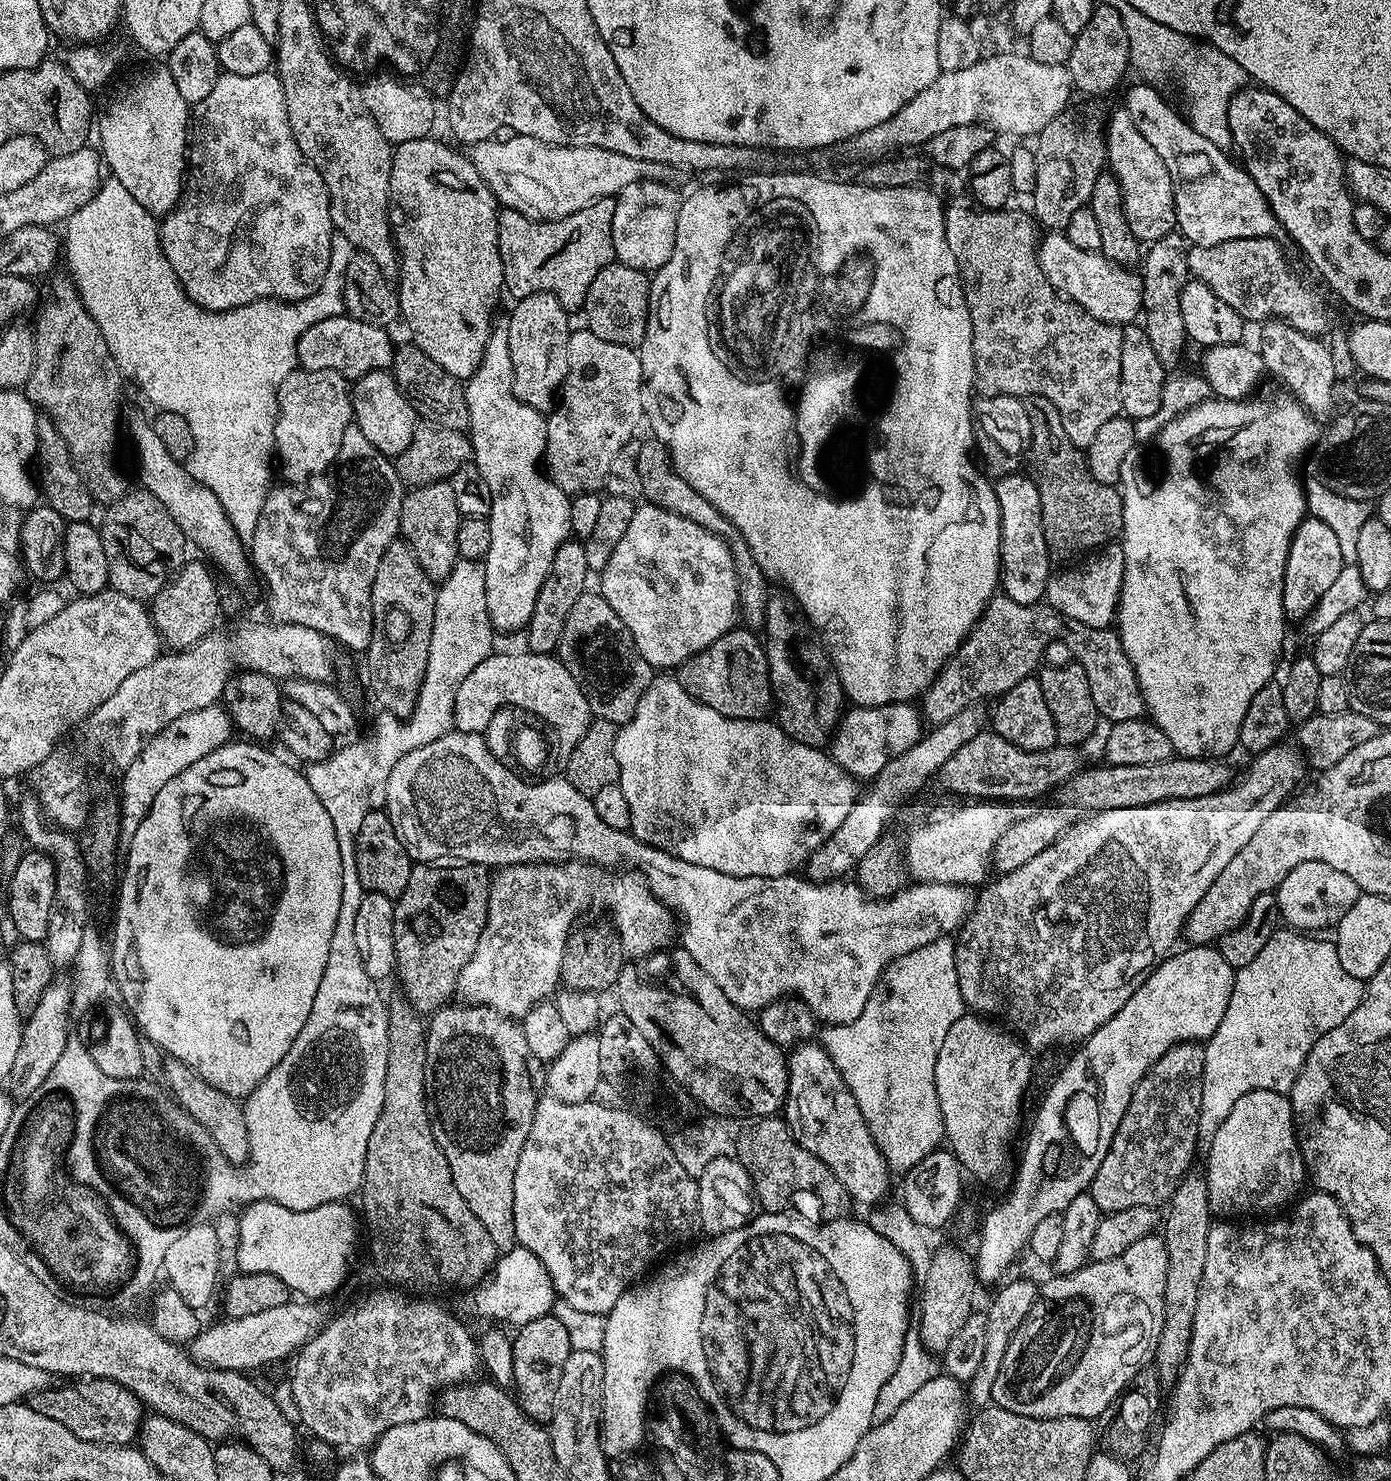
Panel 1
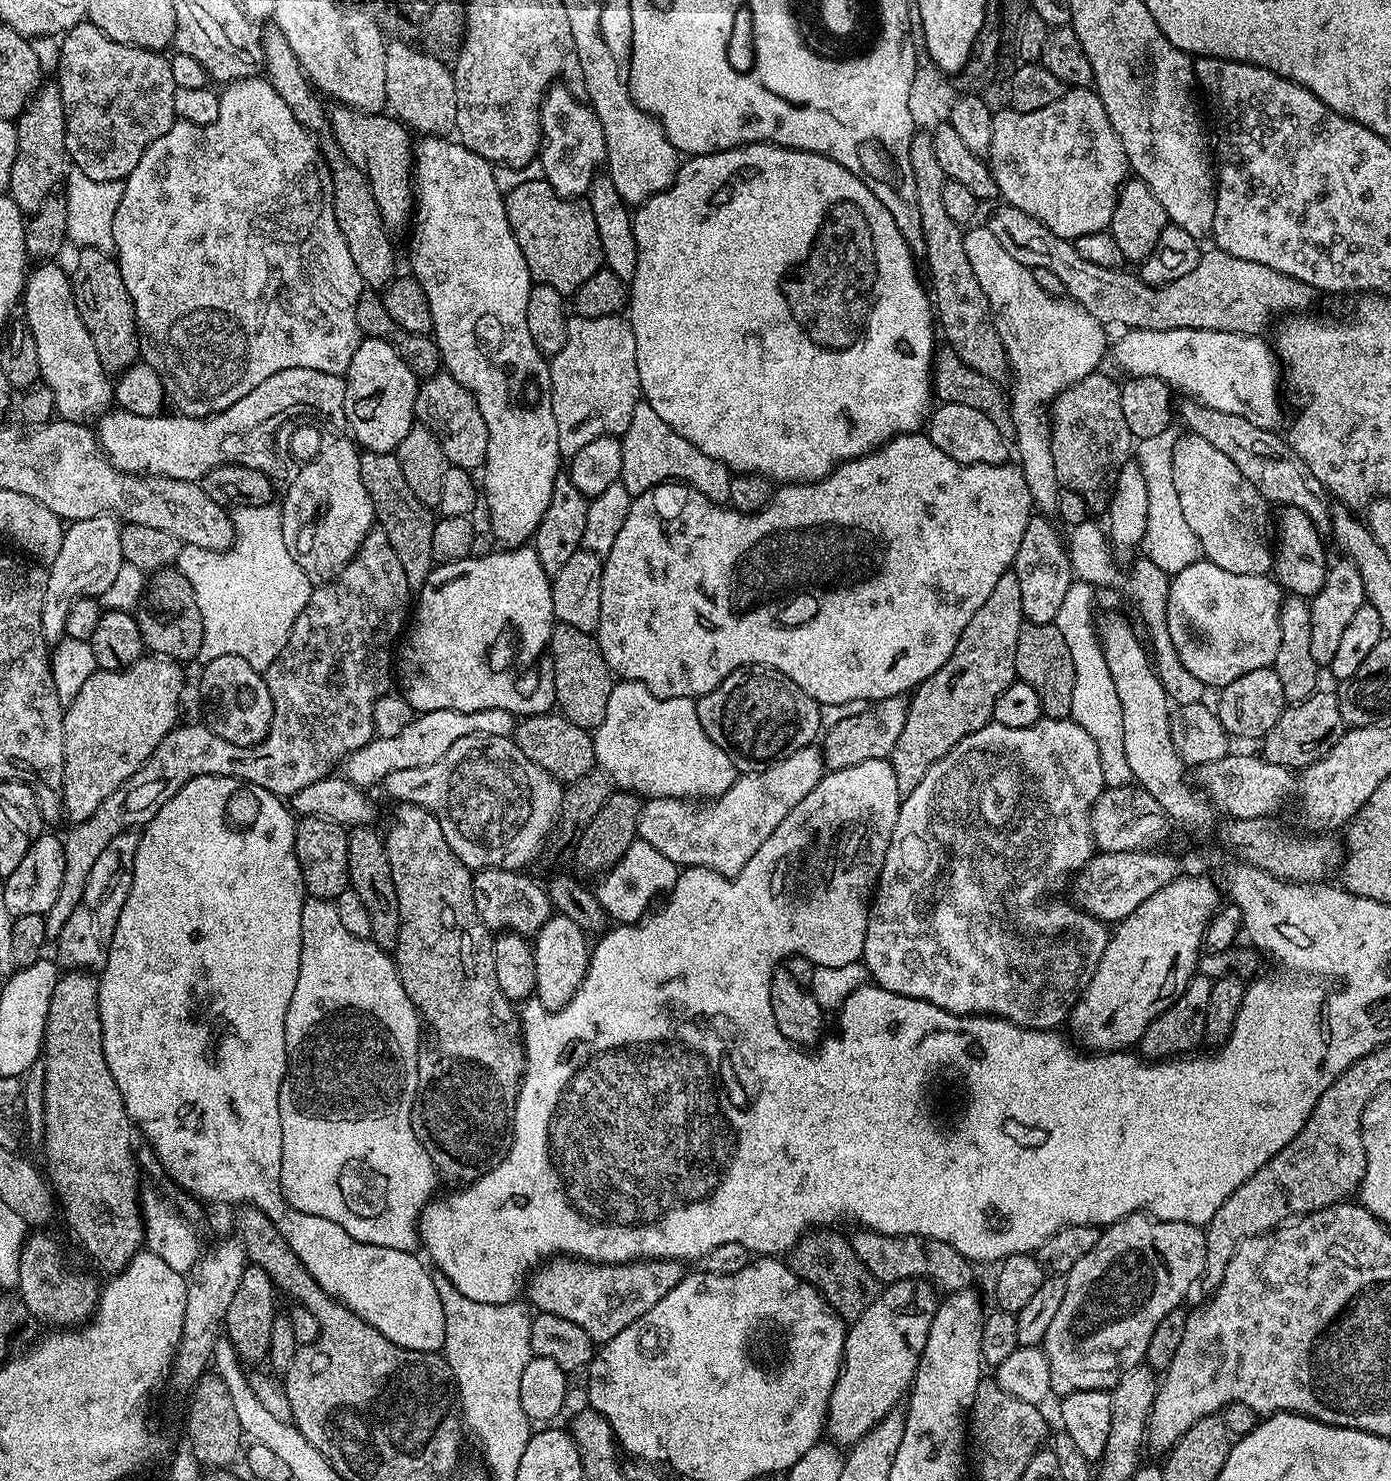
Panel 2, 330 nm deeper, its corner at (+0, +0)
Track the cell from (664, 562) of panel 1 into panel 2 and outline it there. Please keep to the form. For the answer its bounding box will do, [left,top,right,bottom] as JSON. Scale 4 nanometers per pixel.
[594,431,1033,706]

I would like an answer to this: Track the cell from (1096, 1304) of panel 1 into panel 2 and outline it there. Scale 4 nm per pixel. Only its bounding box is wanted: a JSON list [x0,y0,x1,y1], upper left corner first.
[1042,1212,1207,1398]

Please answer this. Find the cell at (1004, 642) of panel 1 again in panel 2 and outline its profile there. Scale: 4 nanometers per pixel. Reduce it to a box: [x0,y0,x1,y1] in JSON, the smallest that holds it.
[822,695,908,769]

